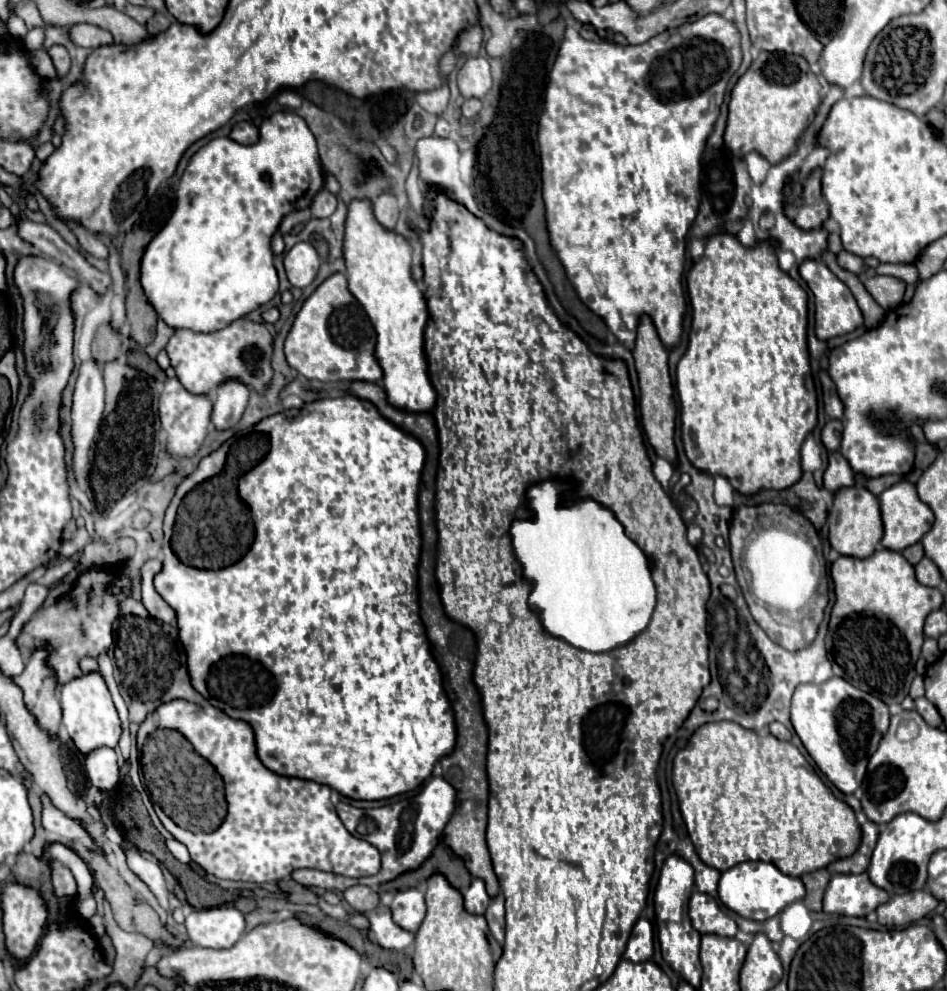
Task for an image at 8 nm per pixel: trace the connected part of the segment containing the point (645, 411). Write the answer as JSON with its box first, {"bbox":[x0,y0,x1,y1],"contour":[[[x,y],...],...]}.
{"bbox":[633,316,677,466],"contour":[[[643,316],[641,324],[639,324],[637,342],[633,348],[633,358],[635,358],[635,368],[639,374],[639,388],[641,388],[641,402],[639,402],[641,424],[647,434],[647,440],[653,446],[657,456],[661,456],[661,458],[669,460],[673,466],[677,466],[677,450],[675,450],[675,442],[673,442],[677,406],[673,400],[673,384],[671,384],[669,368],[667,368],[667,350],[661,344],[649,316]]]}

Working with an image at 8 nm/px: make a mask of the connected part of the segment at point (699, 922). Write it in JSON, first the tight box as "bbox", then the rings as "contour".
{"bbox":[689,892,739,938],"contour":[[[693,892],[689,902],[689,916],[693,928],[699,934],[719,934],[733,938],[739,930],[735,920],[719,908],[715,898],[703,892]]]}

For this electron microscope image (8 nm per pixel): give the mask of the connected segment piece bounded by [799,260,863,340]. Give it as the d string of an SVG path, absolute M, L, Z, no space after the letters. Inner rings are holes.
M805 260L799 266L799 272L815 296L815 334L819 340L829 340L835 336L849 334L857 326L863 324L863 314L857 306L851 290L821 260Z

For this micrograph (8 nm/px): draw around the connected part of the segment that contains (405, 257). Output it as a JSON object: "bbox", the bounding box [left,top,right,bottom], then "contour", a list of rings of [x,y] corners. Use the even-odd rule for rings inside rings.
{"bbox":[343,198,435,412],"contour":[[[355,198],[347,206],[343,260],[351,294],[361,302],[377,332],[377,360],[383,368],[387,400],[409,412],[429,412],[435,406],[425,356],[425,326],[429,320],[427,300],[411,274],[413,246],[395,230],[381,226],[373,214],[369,198]]]}

